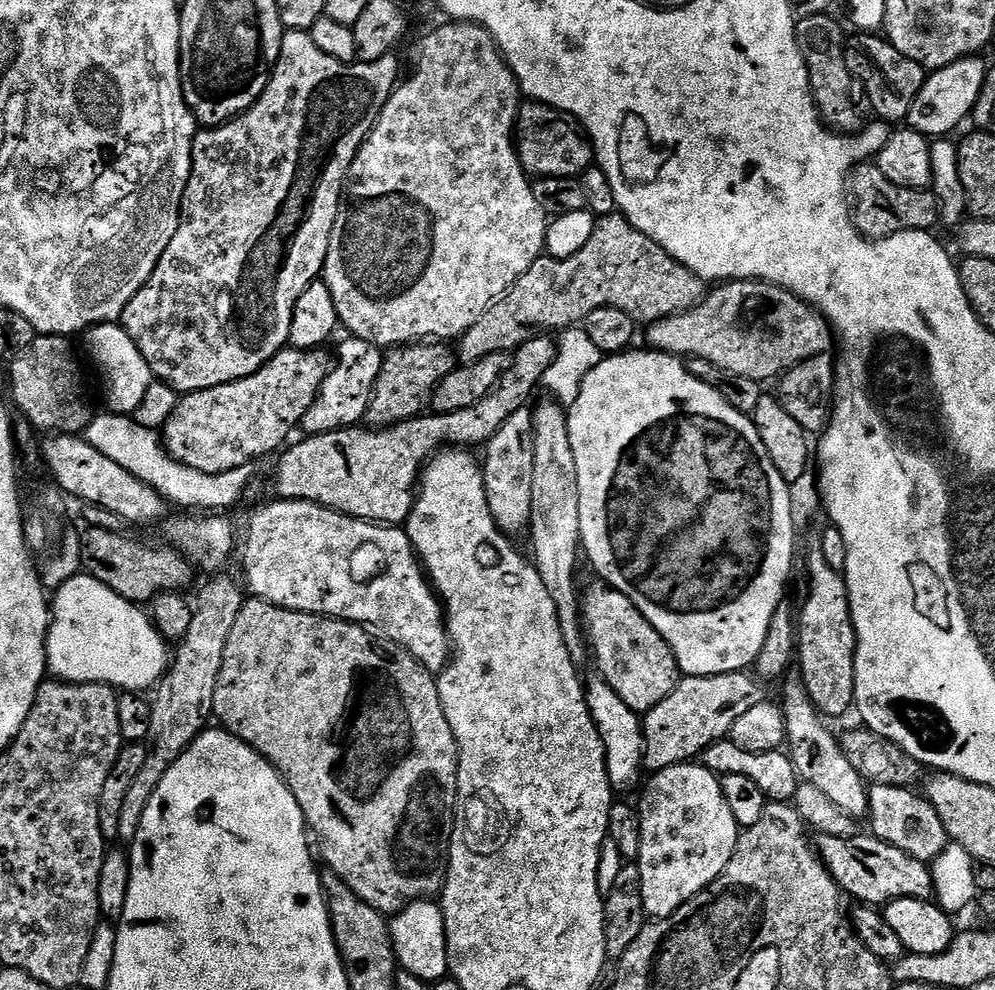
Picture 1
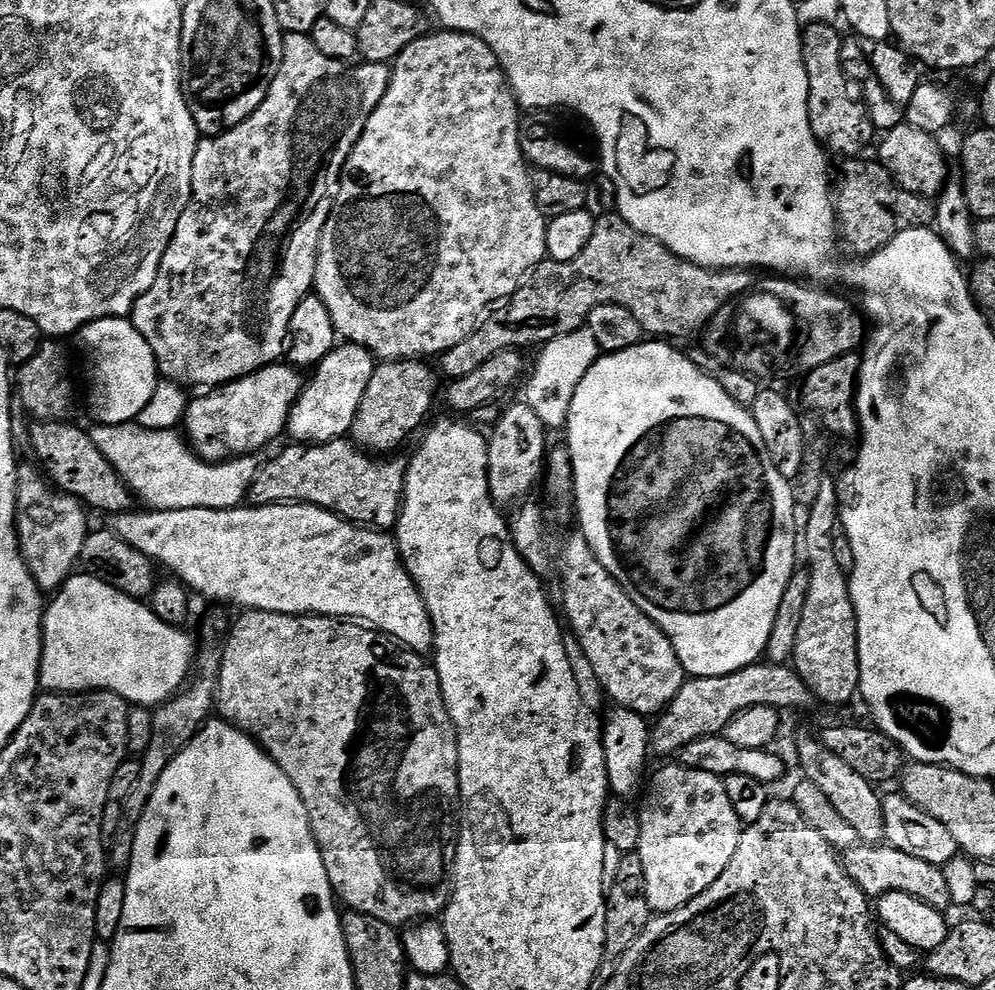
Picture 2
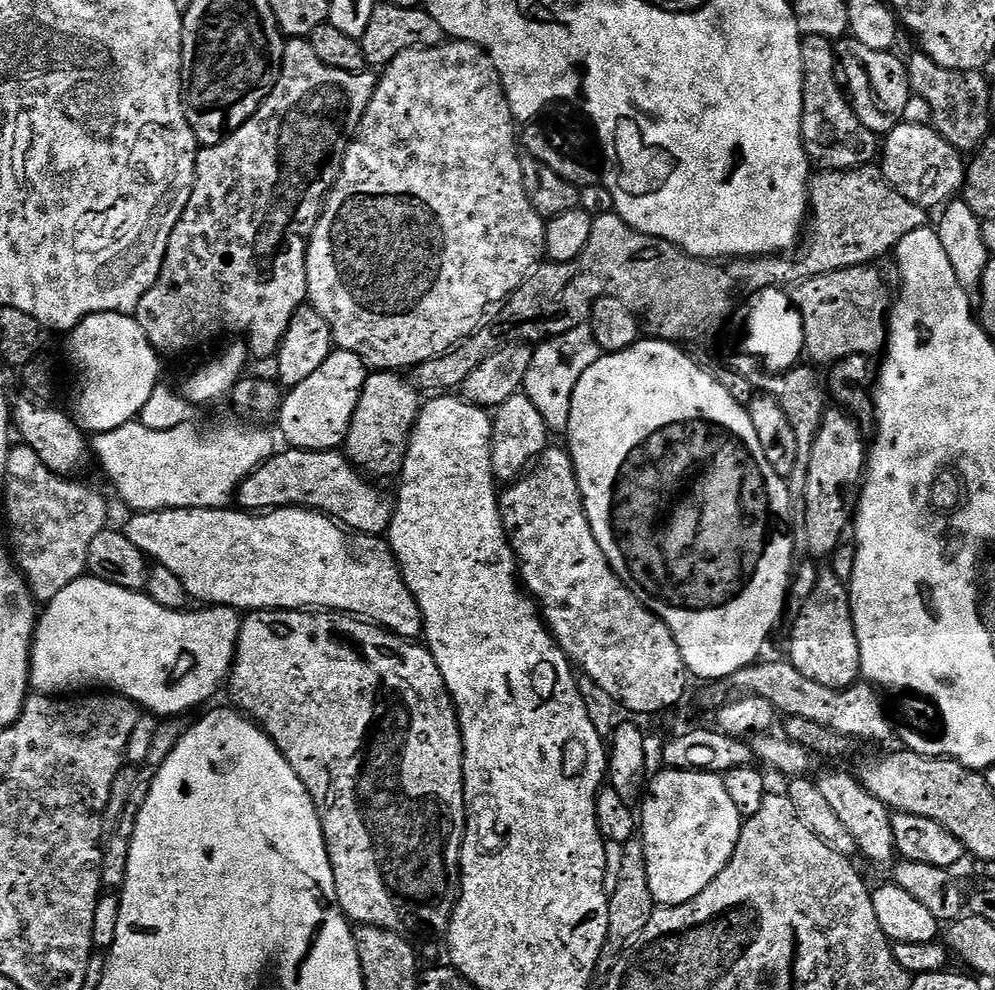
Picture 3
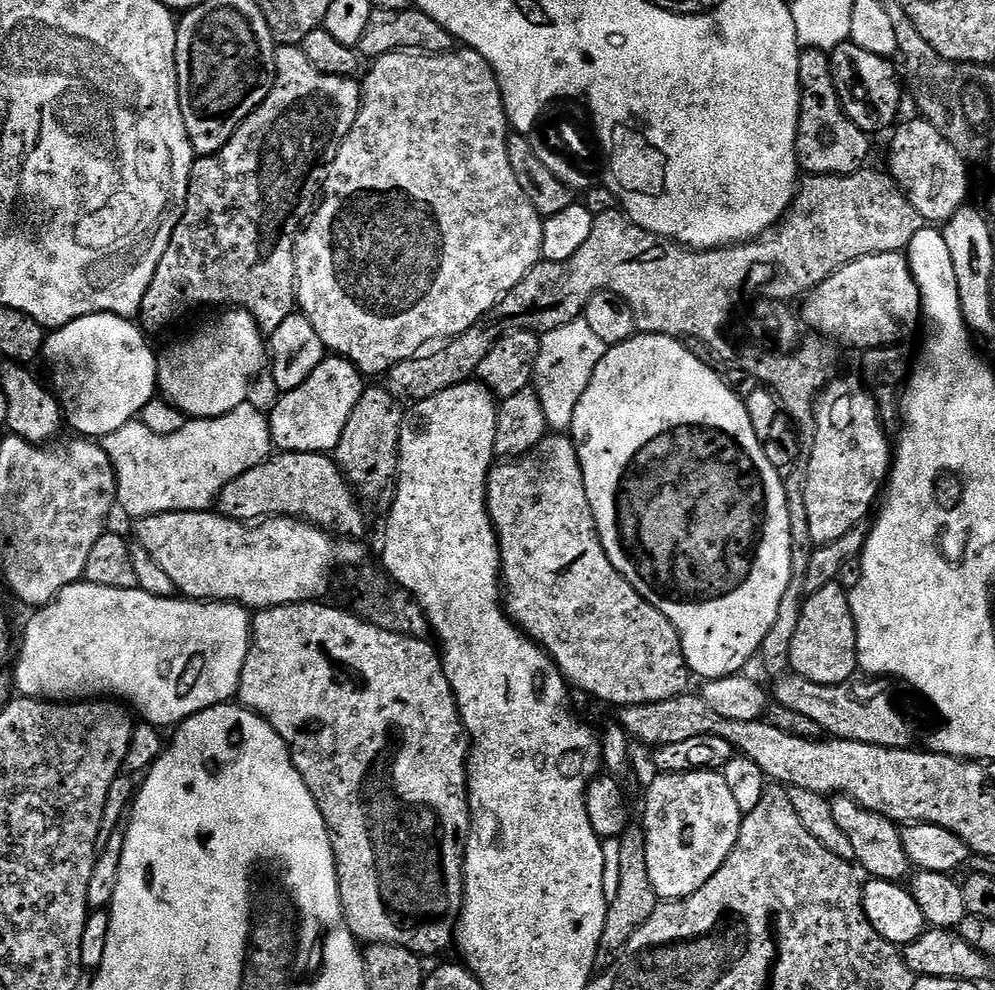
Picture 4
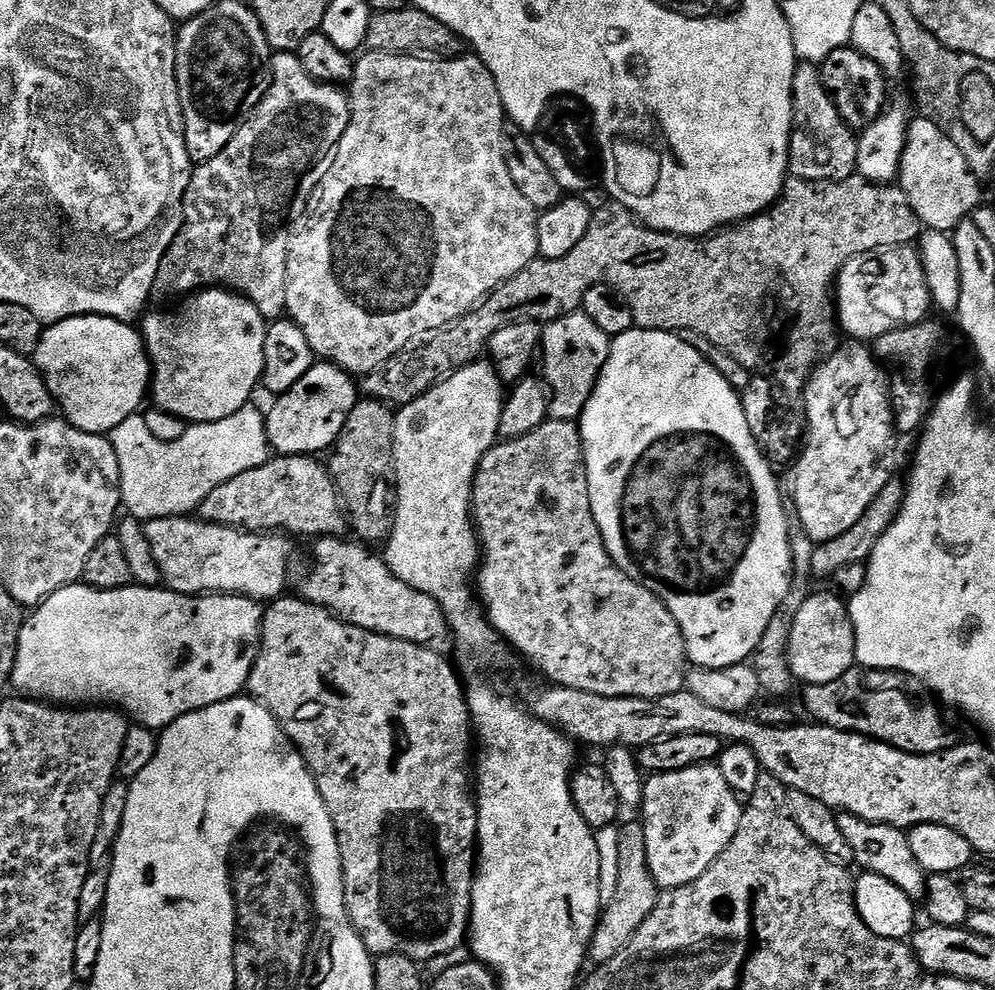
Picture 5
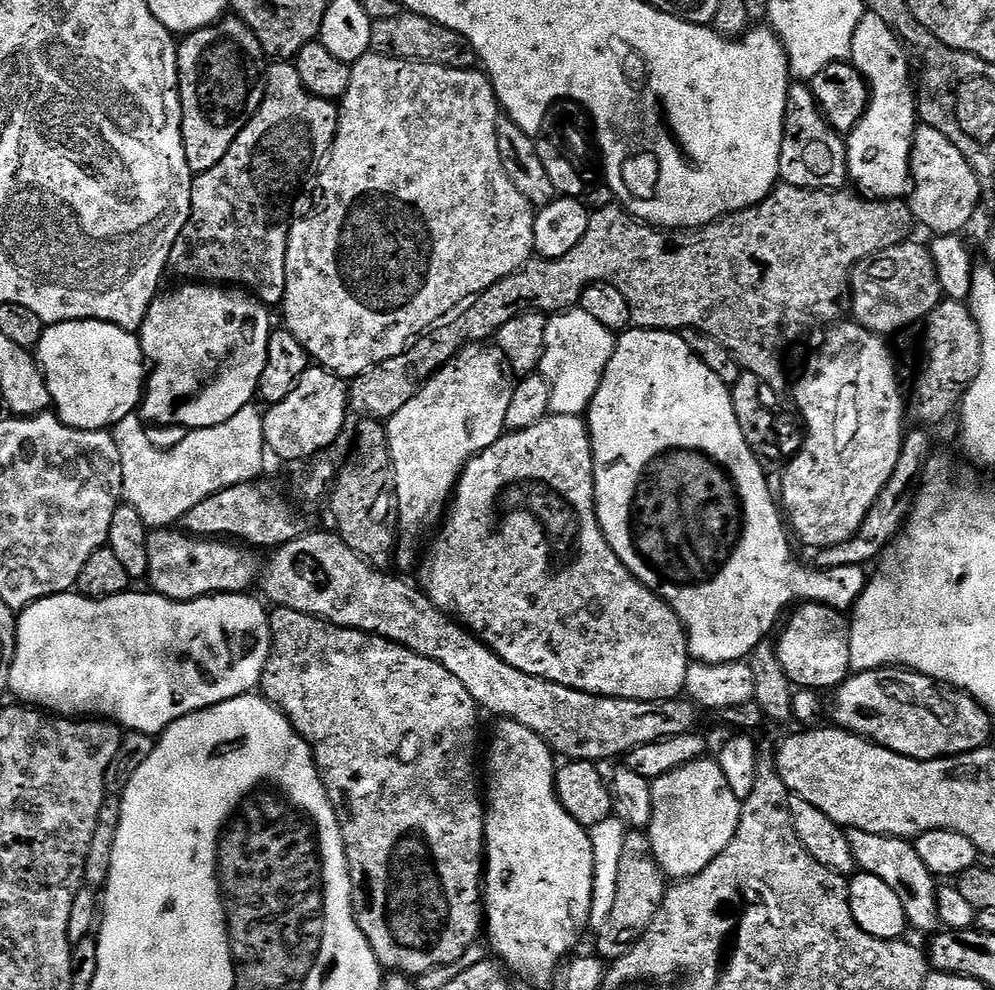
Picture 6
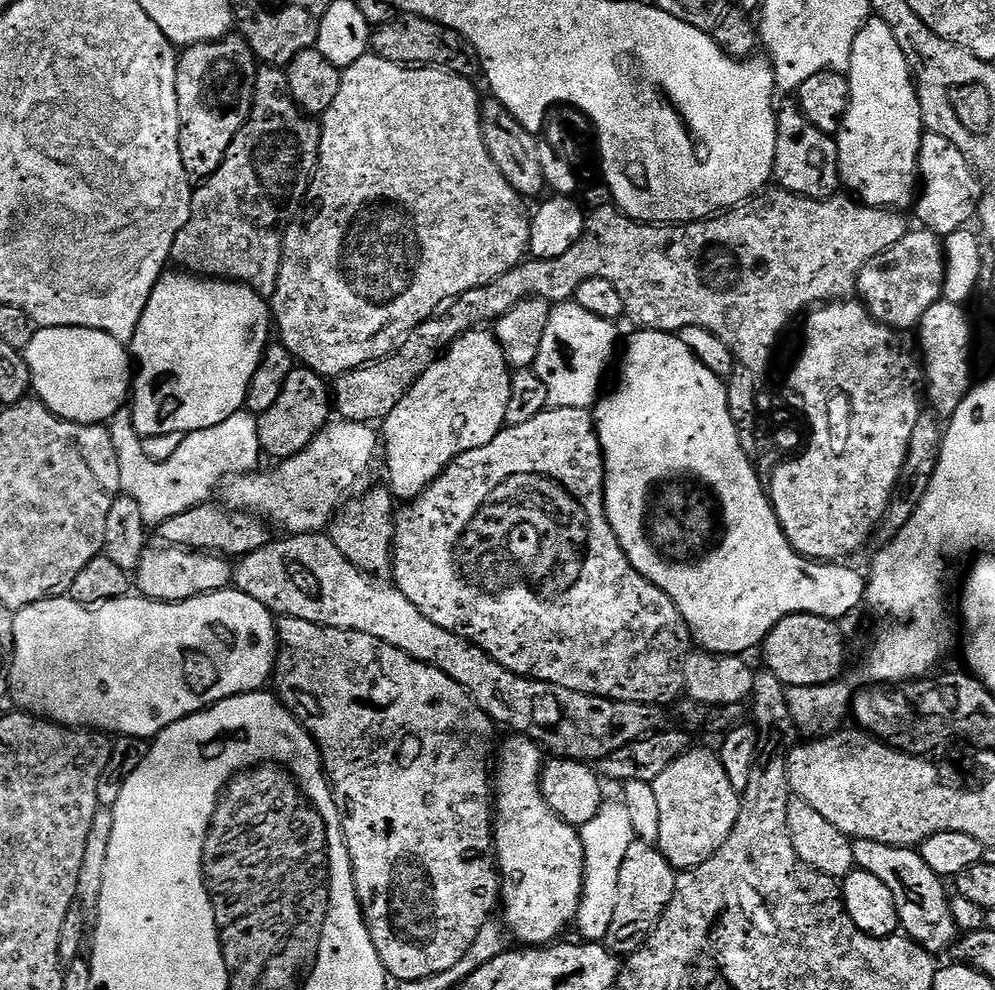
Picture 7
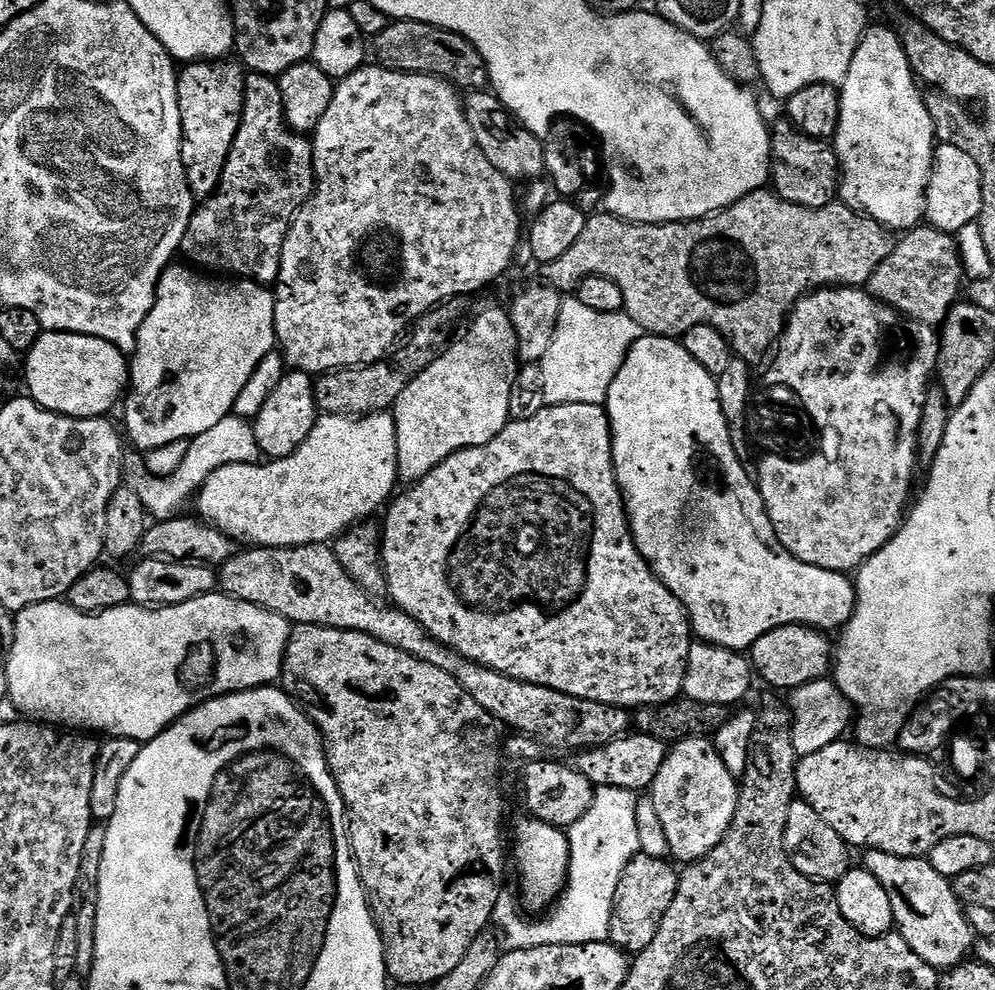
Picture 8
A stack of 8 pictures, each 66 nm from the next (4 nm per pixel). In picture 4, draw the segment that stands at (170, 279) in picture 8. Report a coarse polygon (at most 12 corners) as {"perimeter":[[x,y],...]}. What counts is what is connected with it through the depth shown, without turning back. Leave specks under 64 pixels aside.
{"perimeter":[[232,306],[161,351],[163,399],[193,420],[233,412],[266,336]]}

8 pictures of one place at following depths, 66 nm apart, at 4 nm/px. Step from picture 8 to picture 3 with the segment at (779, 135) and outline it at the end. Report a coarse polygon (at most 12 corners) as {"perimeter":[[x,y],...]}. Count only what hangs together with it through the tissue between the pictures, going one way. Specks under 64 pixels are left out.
{"perimeter":[[826,36],[800,41],[800,121],[809,161],[863,168],[878,137],[836,77]]}

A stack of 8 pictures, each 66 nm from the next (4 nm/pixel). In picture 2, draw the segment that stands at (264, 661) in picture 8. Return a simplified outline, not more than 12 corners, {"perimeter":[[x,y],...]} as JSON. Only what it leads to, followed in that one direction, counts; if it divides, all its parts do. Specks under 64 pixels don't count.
{"perimeter":[[73,574],[44,614],[40,688],[159,706],[196,644]]}

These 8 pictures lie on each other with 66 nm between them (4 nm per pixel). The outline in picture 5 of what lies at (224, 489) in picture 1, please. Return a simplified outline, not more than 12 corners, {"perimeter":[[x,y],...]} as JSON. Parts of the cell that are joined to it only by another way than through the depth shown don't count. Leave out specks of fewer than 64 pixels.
{"perimeter":[[255,406],[162,442],[143,415],[108,437],[121,505],[195,513],[270,459]]}

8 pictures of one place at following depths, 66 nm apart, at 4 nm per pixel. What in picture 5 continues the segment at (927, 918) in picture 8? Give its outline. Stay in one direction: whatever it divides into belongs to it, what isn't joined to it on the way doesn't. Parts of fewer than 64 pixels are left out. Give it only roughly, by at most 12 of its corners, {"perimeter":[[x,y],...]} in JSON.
{"perimeter":[[837,815],[864,872],[873,872],[913,902],[926,873],[907,831]]}

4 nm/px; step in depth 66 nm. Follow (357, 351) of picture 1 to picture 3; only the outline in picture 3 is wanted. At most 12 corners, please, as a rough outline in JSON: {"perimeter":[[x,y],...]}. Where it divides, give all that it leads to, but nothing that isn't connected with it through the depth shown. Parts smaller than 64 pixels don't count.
{"perimeter":[[334,350],[291,385],[278,426],[292,448],[347,441],[369,365]]}

